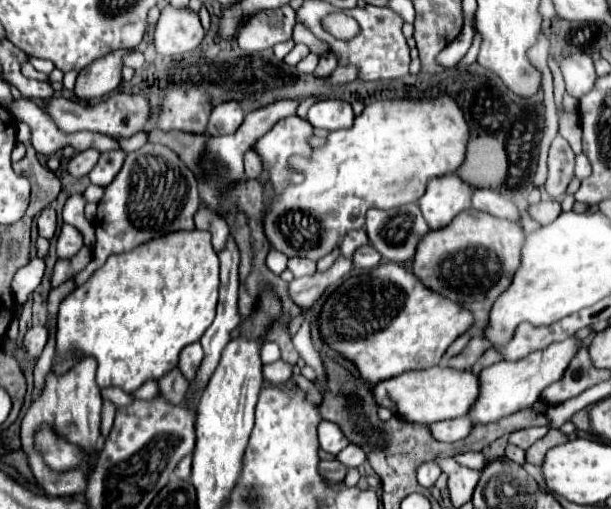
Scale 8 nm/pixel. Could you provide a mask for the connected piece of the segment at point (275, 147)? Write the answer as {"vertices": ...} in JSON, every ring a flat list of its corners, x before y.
{"vertices":[[293,115,277,121,275,127,255,143,253,149,261,155,263,167,269,169,271,181,277,189,281,189,285,181,301,179,299,175,291,175,291,171,287,169,287,159,295,153,309,155,311,147,307,145,307,137,311,135,313,127,305,119]]}

